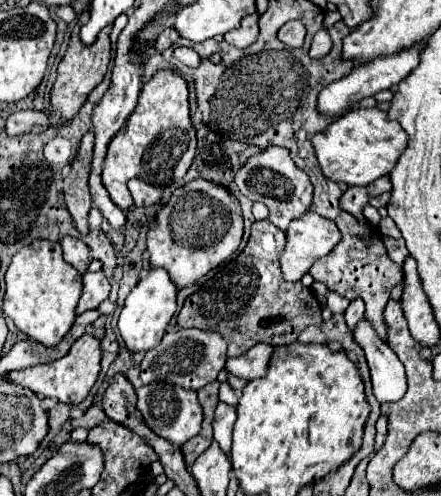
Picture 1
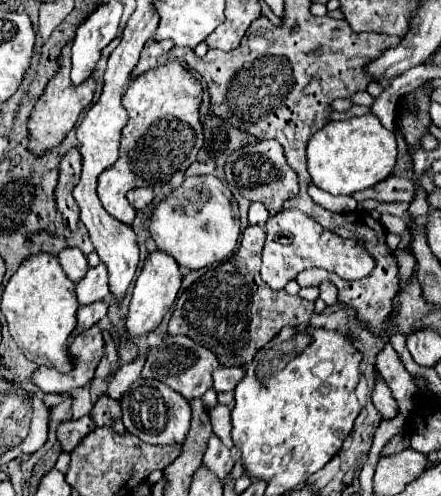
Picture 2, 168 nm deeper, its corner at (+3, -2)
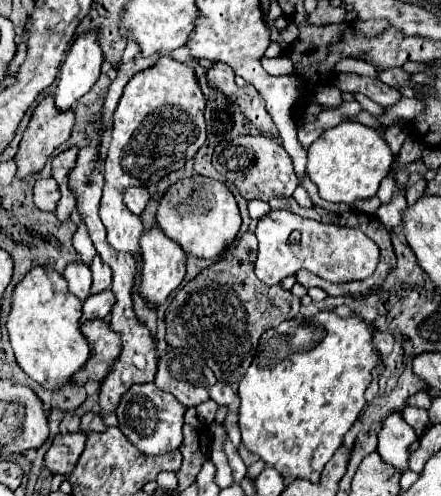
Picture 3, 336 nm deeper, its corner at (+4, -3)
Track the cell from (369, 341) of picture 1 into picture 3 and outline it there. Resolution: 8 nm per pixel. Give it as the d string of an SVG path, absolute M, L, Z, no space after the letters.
M391 413L383 421L377 451L385 463L399 469L399 473L405 473L409 471L409 445L413 441L417 441L413 429L401 419L399 413Z

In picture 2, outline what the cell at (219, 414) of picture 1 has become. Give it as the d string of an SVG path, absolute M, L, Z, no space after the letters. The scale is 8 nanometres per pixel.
M212 434L210 440L208 440L208 450L204 454L204 464L218 474L220 480L224 480L224 476L232 470L234 466L234 460L230 456L230 448L224 448L224 442Z

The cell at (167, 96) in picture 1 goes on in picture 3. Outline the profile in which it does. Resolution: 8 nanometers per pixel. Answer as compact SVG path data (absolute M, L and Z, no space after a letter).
M171 59L159 61L137 73L123 89L113 117L113 139L103 161L103 197L101 219L107 227L107 241L115 251L139 255L139 237L145 231L137 215L123 203L123 191L131 185L153 185L161 177L179 171L205 143L205 97L197 83L193 67Z

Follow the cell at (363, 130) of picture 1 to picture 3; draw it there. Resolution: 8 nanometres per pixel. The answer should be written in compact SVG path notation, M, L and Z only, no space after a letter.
M343 121L333 129L327 129L311 147L307 173L319 189L319 197L329 203L355 203L369 199L377 193L383 177L389 173L393 153L383 137L361 123Z

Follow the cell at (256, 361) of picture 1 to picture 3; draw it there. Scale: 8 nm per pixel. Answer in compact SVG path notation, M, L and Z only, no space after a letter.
M225 383L213 385L211 391L209 391L209 395L211 395L211 399L213 399L217 405L231 405L231 403L235 401L233 389L231 389L229 385L225 385Z

